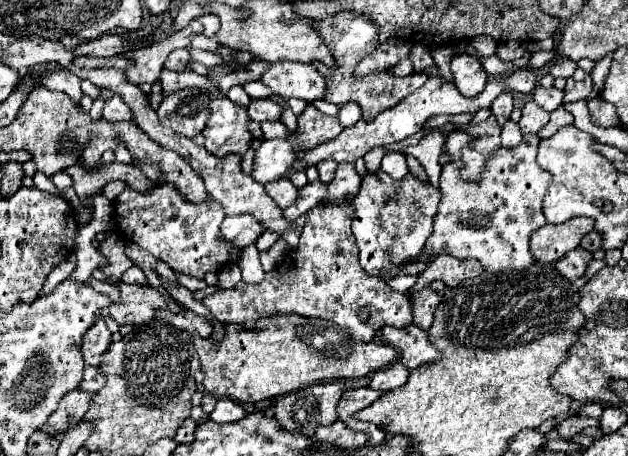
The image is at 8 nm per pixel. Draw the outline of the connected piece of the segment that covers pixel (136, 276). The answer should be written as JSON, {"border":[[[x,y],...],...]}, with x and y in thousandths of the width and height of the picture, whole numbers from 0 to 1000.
{"border":[[[207,586],[207,590],[194,603],[194,616],[197,616],[197,621],[207,621],[207,625],[210,625],[210,621],[213,621],[213,625],[226,625],[226,629],[236,625],[229,599],[226,599],[220,586]]]}

